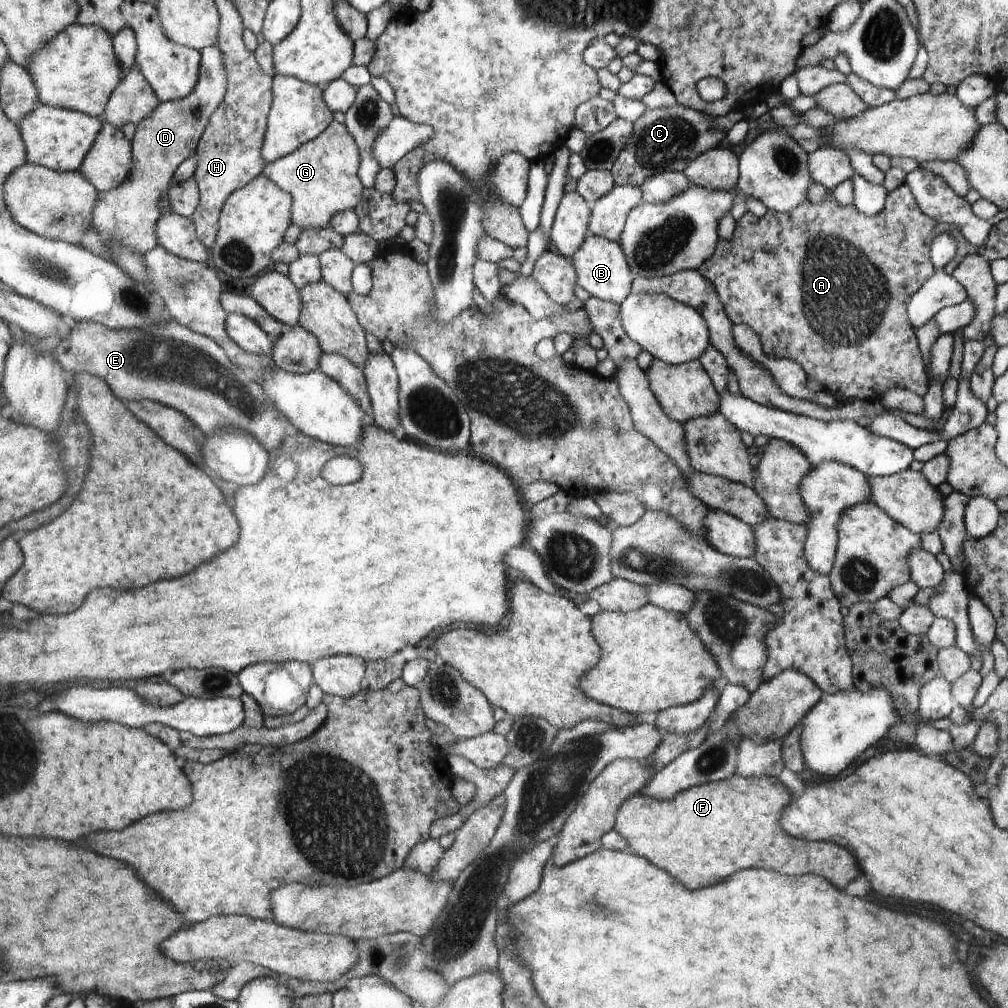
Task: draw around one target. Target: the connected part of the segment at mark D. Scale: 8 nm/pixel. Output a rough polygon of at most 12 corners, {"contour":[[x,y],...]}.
{"contour":[[203,48],[194,92],[137,126],[131,176],[98,192],[100,244],[144,255],[176,168],[225,97],[220,49]]}

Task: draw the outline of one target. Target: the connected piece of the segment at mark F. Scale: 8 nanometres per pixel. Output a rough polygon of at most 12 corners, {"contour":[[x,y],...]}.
{"contour":[[778,776],[636,793],[614,830],[692,890],[746,868],[860,876],[836,843],[781,831]]}

